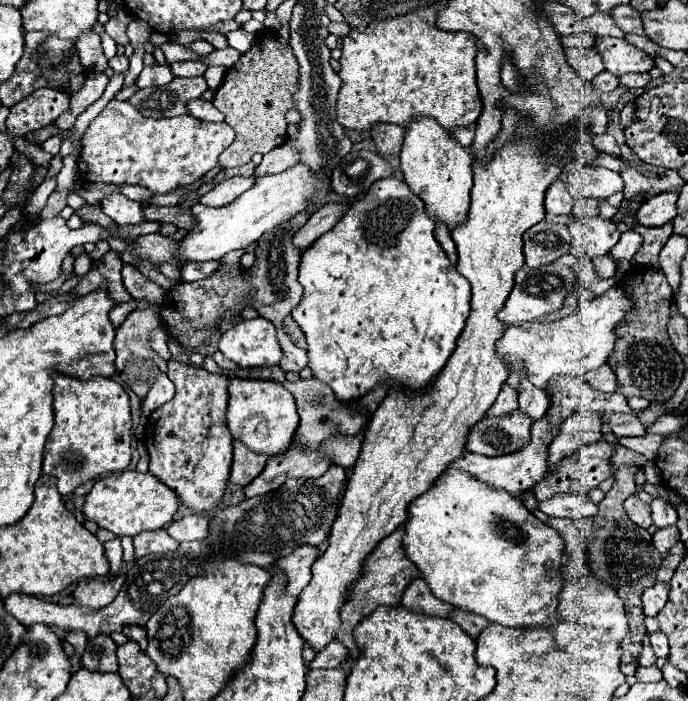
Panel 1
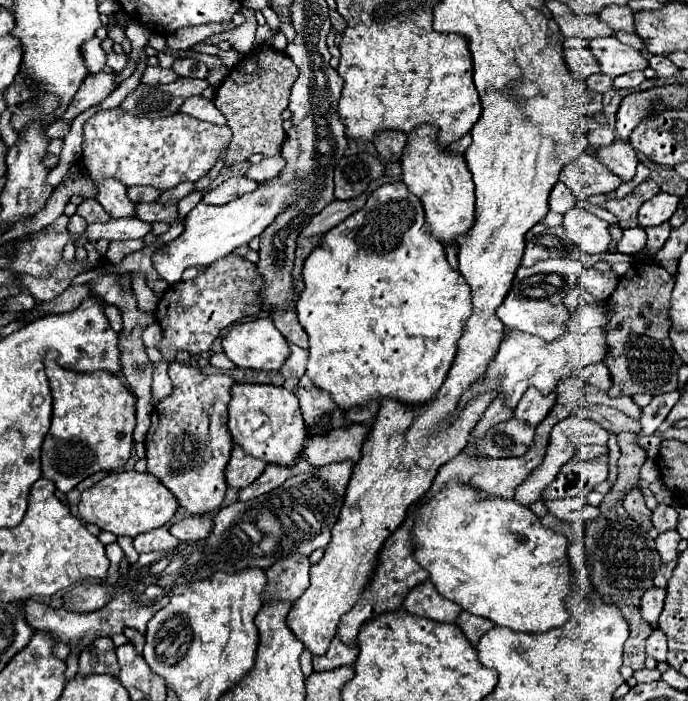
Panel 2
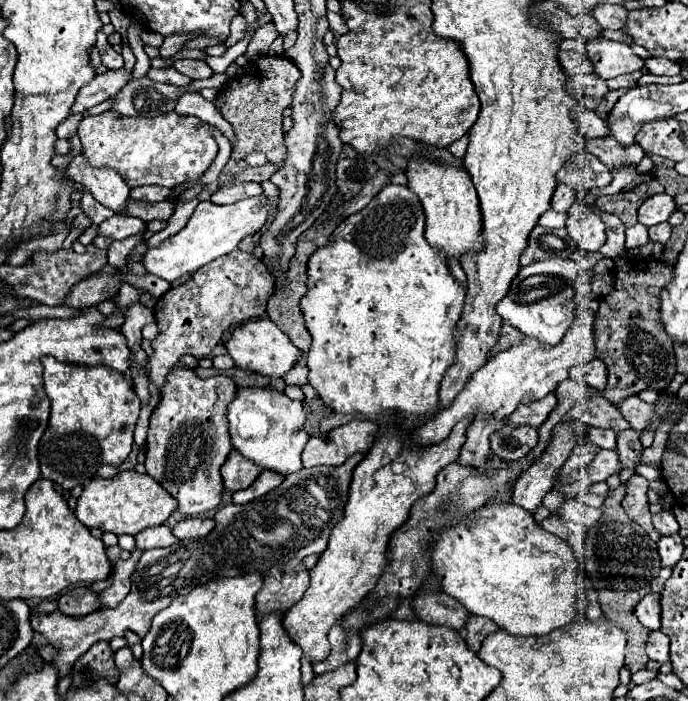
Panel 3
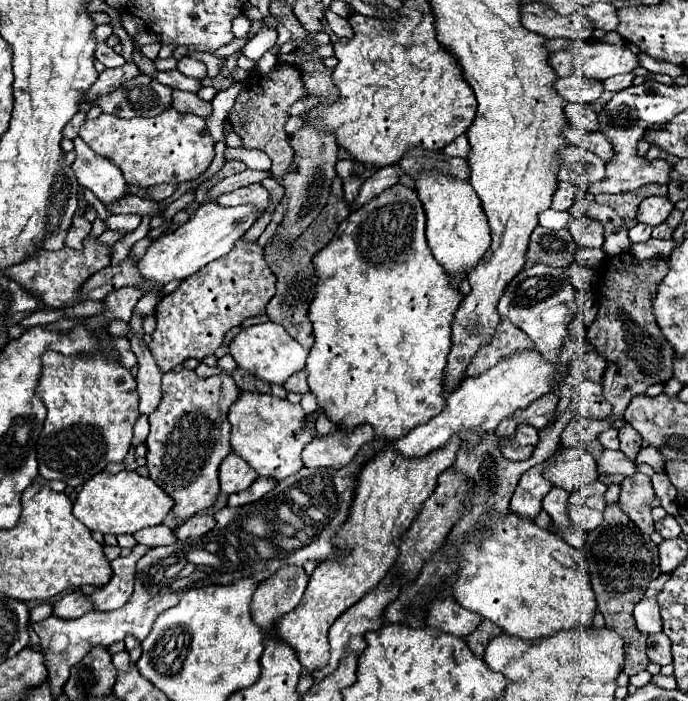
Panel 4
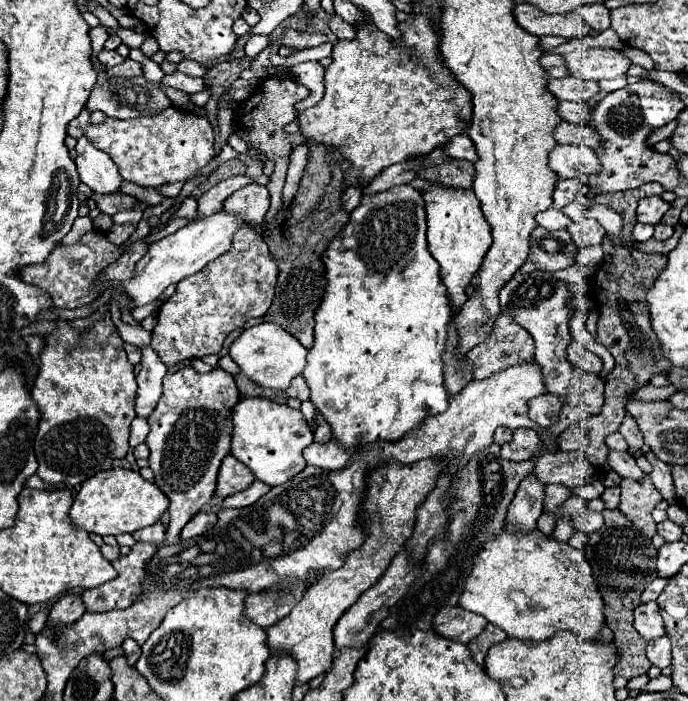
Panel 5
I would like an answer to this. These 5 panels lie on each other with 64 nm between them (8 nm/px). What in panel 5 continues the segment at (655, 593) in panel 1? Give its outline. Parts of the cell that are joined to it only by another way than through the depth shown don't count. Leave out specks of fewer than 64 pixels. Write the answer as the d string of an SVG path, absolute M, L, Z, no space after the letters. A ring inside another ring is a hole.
M644 602L636 608L634 628L640 632L640 636L644 640L654 640L654 638L660 638L666 634L656 602Z

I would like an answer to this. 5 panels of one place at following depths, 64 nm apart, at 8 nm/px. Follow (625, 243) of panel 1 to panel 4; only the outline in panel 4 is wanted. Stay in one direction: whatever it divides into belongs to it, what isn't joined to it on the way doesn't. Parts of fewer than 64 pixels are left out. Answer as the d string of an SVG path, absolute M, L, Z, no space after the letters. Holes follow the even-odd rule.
M636 224L636 226L632 226L632 228L628 230L628 238L630 238L632 244L646 242L646 240L650 238L650 234L652 234L652 228L646 226L646 224Z

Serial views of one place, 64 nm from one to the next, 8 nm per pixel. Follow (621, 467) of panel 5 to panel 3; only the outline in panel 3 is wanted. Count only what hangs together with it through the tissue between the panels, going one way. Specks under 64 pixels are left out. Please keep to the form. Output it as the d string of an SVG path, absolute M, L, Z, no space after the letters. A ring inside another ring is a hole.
M600 450L596 454L596 458L592 460L592 464L586 466L586 470L588 470L588 478L592 484L604 482L608 476L612 476L616 470L620 470L616 450Z

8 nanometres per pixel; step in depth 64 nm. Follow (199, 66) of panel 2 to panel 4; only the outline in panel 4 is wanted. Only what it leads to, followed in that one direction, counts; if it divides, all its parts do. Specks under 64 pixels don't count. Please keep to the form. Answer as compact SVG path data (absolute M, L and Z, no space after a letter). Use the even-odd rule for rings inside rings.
M188 56L178 60L178 70L190 78L196 78L196 80L202 80L206 76L206 64L198 62L194 58L188 58Z

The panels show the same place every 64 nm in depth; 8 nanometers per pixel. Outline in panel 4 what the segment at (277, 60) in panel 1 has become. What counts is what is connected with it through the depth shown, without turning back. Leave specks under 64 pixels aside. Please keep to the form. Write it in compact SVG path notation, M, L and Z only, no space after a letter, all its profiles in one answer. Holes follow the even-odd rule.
M278 64L268 74L254 72L252 80L248 78L246 88L236 96L236 102L226 118L234 132L242 138L244 148L256 148L270 156L272 160L270 172L274 178L280 178L286 172L288 162L292 162L294 156L288 144L288 134L284 132L284 122L288 118L288 108L306 94L300 76L302 72L292 64Z

